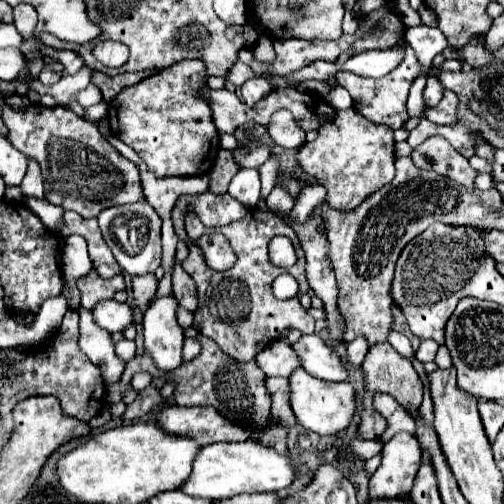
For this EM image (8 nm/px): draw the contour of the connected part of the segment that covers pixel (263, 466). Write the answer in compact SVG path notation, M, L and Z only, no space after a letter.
M215 442L205 446L195 462L193 474L189 476L187 484L181 492L199 498L213 498L223 500L237 494L249 492L277 492L289 488L295 480L295 464L281 456L277 450L261 444L261 442Z

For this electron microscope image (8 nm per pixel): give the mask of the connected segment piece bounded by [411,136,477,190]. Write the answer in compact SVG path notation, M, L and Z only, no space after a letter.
M431 136L423 144L419 144L413 150L411 160L415 162L415 166L419 166L423 170L433 170L439 176L447 176L469 190L475 188L473 178L477 176L477 172L471 168L469 160L465 156L461 156L441 136Z

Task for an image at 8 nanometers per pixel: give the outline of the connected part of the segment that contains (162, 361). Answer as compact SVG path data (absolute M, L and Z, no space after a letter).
M173 294L153 298L143 316L145 352L161 370L175 370L183 364L183 328L177 322L177 300Z

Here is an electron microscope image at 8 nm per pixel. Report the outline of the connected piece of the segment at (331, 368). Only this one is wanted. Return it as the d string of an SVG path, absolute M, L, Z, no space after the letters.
M307 334L301 336L297 344L293 344L297 356L301 358L303 368L321 380L331 380L331 382L347 382L349 372L347 366L343 364L341 356L335 352L331 344L321 340L317 334Z

